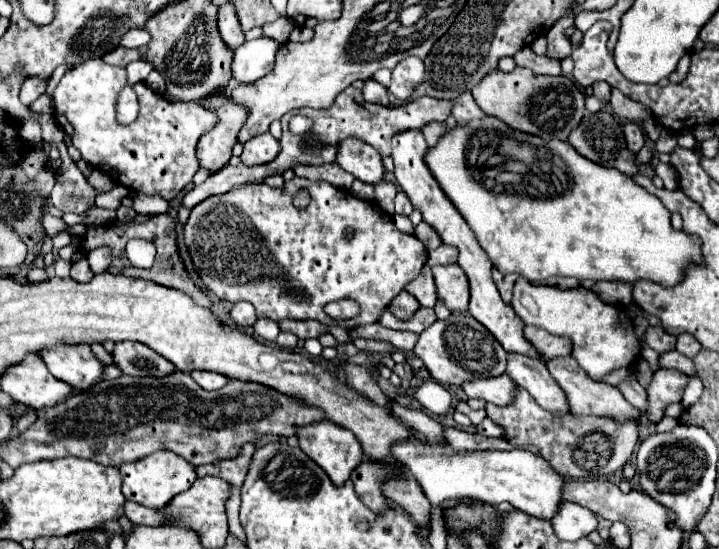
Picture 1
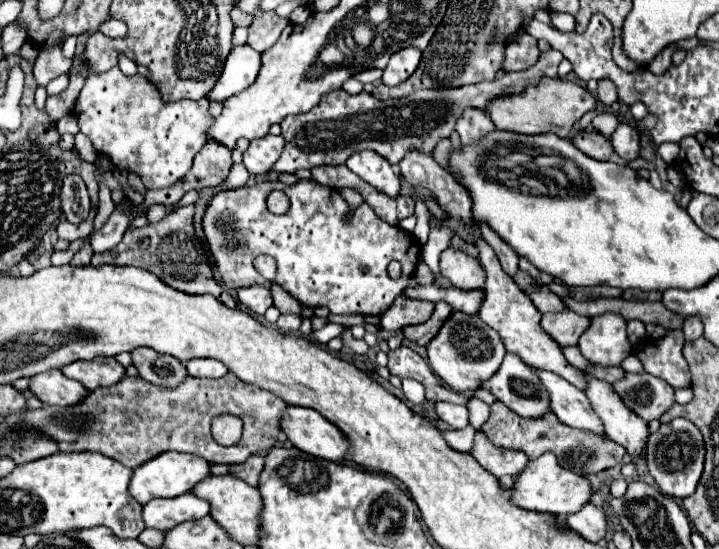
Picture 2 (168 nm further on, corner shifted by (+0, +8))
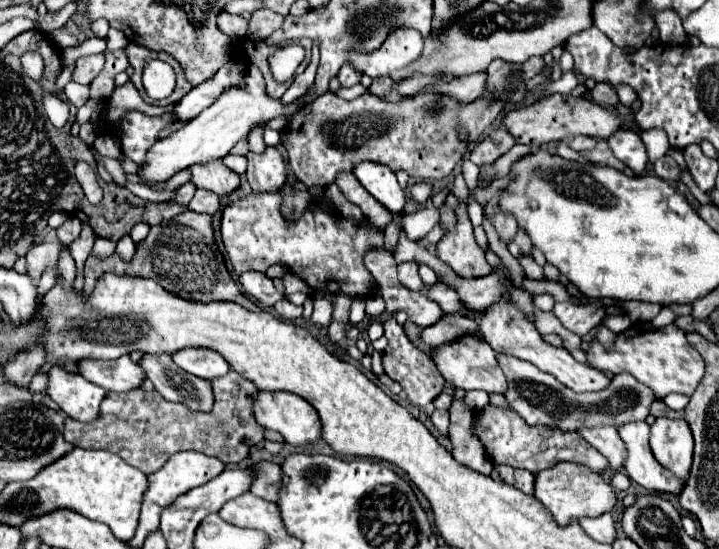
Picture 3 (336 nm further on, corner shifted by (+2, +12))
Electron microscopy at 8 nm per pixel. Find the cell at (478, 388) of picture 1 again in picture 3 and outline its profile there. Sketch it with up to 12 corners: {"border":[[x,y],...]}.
{"border":[[498,354],[506,400],[526,424],[646,420],[654,392],[632,374],[576,394],[534,364]]}

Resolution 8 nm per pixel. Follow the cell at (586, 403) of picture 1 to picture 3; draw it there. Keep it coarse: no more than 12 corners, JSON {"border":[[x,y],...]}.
{"border":[[646,422],[622,424],[624,470],[648,492],[680,494],[648,444]]}

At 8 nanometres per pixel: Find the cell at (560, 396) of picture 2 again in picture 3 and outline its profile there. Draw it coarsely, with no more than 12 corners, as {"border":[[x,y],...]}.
{"border":[[614,426],[578,428],[598,448],[610,470],[624,464],[624,444]]}

